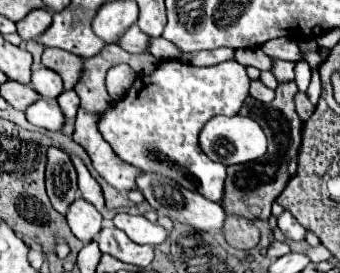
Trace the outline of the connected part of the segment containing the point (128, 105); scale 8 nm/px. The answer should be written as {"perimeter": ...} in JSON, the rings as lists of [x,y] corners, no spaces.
{"perimeter":[[[161,61],[151,75],[141,75],[121,101],[109,105],[99,121],[99,131],[125,163],[141,171],[159,171],[175,183],[221,203],[227,177],[225,167],[205,159],[197,147],[197,135],[211,117],[237,115],[247,99],[249,83],[245,67],[233,61],[211,67]]]}

